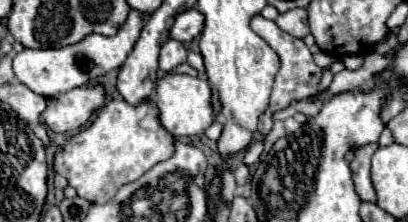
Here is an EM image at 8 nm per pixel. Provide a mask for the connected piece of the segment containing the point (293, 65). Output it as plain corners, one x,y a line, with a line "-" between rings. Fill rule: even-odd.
255,16
251,20
251,28
279,54
281,58
281,68
275,76
275,84
273,84
273,94
271,94
271,102
269,102
269,112
279,112
283,108
287,108
291,102
295,100
305,100
307,96
315,94
319,90
319,82
321,82
321,74
323,70
313,62
313,56
309,52
309,48
305,46
305,42
301,38
291,38
287,32
279,30
279,26
275,26
275,22
265,20
263,16

